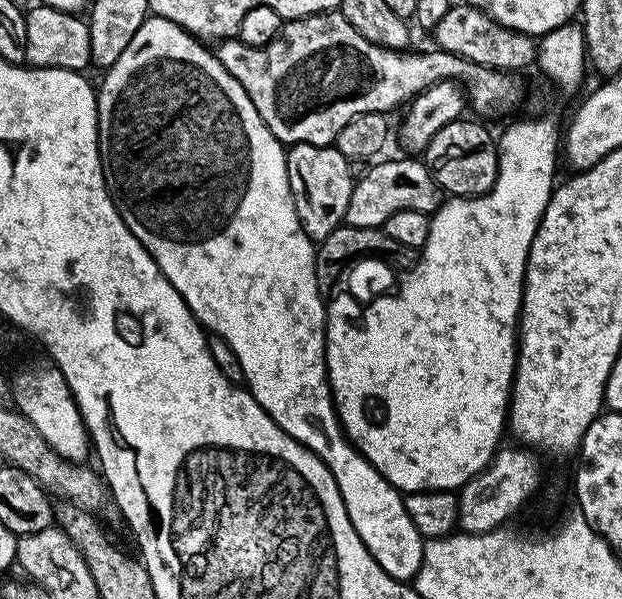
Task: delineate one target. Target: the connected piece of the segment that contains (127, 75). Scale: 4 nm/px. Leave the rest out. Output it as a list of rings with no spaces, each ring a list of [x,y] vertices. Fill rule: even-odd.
[[[150,16],[131,36],[131,44],[127,44],[123,56],[115,60],[113,66],[104,71],[105,79],[96,91],[97,95],[97,147],[101,153],[101,167],[105,173],[105,183],[109,194],[113,197],[115,208],[119,216],[131,228],[133,235],[143,244],[143,248],[155,260],[157,267],[171,280],[175,292],[183,296],[187,308],[201,323],[202,327],[210,335],[222,338],[239,356],[239,364],[243,364],[244,385],[247,387],[253,399],[263,407],[299,444],[307,447],[311,453],[318,454],[323,464],[333,474],[335,484],[339,488],[339,496],[343,496],[343,504],[347,508],[347,516],[365,547],[371,552],[371,556],[383,568],[383,572],[390,574],[395,580],[408,583],[416,579],[419,568],[423,564],[423,548],[426,539],[411,524],[411,516],[407,516],[407,508],[402,491],[395,489],[380,472],[357,451],[356,446],[345,437],[345,431],[341,429],[341,422],[337,418],[337,410],[333,406],[333,393],[329,390],[329,373],[325,367],[325,312],[327,309],[326,299],[315,280],[315,256],[317,251],[313,239],[303,232],[299,216],[295,212],[295,204],[291,196],[291,188],[287,180],[287,164],[285,156],[286,147],[278,138],[263,124],[255,104],[251,104],[251,96],[243,92],[243,84],[223,68],[220,57],[208,50],[204,41],[198,40],[179,24],[175,24],[166,18]]]

